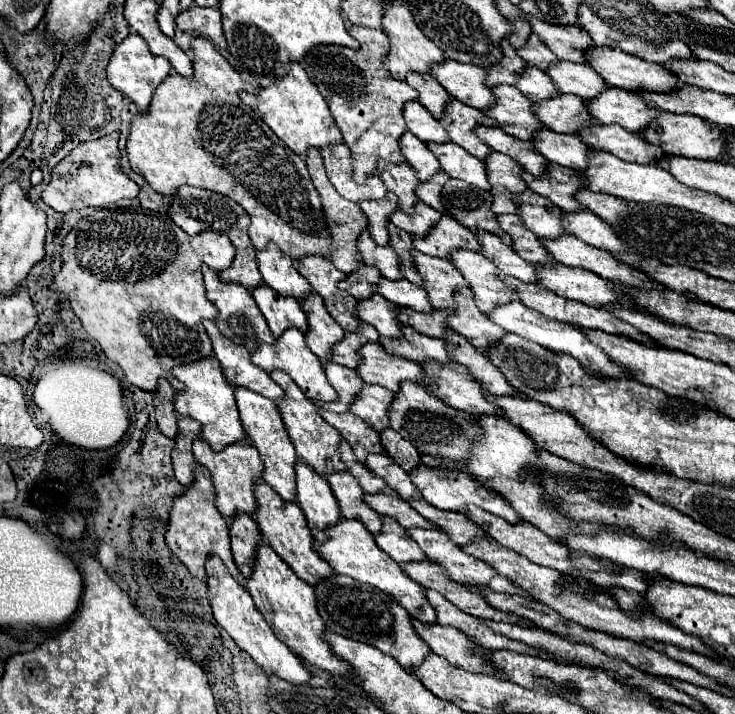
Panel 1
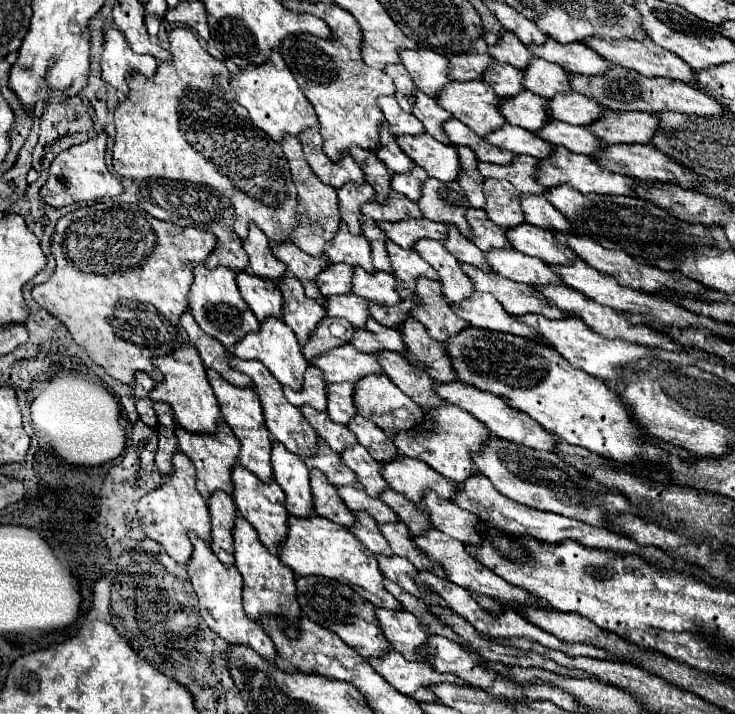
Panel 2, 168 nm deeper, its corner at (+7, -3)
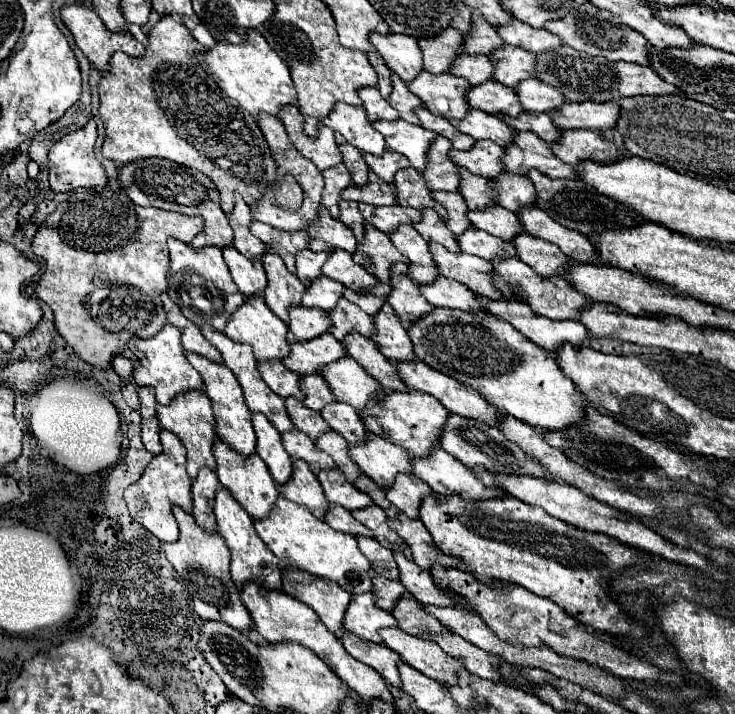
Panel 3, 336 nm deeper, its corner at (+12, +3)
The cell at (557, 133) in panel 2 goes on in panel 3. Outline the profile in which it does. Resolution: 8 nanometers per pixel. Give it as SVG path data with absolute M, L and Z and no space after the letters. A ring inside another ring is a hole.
M524 111L518 117L502 117L510 127L516 127L518 131L532 131L540 135L542 139L548 139L550 143L556 143L562 139L562 129L554 125L548 113L528 113Z

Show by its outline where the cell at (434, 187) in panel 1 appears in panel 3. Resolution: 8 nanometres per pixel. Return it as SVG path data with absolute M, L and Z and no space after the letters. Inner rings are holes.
M386 151L382 157L374 157L374 155L364 155L366 163L370 165L370 169L386 183L394 183L394 175L398 169L408 167L408 159L404 159L404 155L396 153L396 151Z

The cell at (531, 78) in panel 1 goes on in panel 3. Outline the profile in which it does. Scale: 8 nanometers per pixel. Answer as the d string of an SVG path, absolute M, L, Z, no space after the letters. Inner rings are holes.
M460 55L460 63L456 63L456 71L450 71L458 77L468 79L472 85L480 85L492 79L494 63L488 55Z

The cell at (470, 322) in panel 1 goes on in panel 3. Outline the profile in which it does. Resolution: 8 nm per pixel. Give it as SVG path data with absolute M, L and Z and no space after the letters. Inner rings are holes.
M396 263L390 271L390 285L392 293L388 295L388 303L396 311L402 323L416 323L430 311L434 311L434 305L430 305L424 295L420 293L420 285L414 283L408 277L408 265L406 263Z

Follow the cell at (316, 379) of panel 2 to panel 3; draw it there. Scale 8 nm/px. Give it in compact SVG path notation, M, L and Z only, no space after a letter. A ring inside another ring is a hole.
M258 363L258 371L266 385L278 393L280 397L290 397L294 395L296 399L304 401L304 393L300 389L300 375L296 371L290 371L282 363Z

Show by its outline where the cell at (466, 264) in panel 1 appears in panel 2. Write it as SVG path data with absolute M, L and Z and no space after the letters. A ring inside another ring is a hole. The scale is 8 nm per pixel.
M421 239L413 243L413 249L439 273L439 283L449 303L459 303L475 293L471 279L461 271L461 263L437 241Z

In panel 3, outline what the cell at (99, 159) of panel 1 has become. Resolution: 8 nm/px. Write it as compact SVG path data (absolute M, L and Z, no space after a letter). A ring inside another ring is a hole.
M90 121L84 125L84 129L74 131L66 137L62 137L58 143L54 143L48 151L48 163L50 163L50 189L54 193L68 193L74 189L92 189L102 187L108 183L106 171L100 165L100 161L94 155L94 143L96 143L96 123Z

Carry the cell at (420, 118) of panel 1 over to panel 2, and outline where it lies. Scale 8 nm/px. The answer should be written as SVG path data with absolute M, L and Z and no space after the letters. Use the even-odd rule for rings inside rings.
M379 97L377 99L377 105L381 107L383 115L385 115L385 121L389 123L389 131L393 135L419 135L419 133L425 133L421 121L417 117L413 117L411 113L405 113L395 97Z

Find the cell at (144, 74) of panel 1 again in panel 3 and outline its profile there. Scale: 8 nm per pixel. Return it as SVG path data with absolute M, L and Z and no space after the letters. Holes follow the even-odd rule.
M66 5L62 7L60 15L72 31L80 51L102 73L108 71L110 59L116 51L122 51L130 57L144 55L144 45L140 41L136 41L132 35L108 31L96 11L90 11L82 5Z

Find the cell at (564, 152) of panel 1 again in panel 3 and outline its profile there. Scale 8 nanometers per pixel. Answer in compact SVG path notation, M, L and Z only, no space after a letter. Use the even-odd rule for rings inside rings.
M472 109L462 121L452 121L452 123L460 133L466 133L478 141L490 139L494 143L500 143L502 147L514 143L514 137L518 135L518 131L508 123L504 123L498 115L488 115L480 109Z

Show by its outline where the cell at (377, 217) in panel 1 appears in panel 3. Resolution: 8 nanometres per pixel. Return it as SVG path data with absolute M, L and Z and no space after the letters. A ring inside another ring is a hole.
M344 165L330 167L328 171L322 171L324 175L324 195L322 195L322 205L332 213L332 217L340 217L340 207L338 203L342 201L342 191L352 185L352 175Z

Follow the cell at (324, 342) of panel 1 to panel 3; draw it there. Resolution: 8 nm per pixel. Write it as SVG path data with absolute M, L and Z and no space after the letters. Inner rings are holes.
M266 251L262 265L268 275L268 291L264 291L264 301L272 313L276 313L288 325L288 309L292 305L300 305L306 287L286 269L280 255L274 251Z

